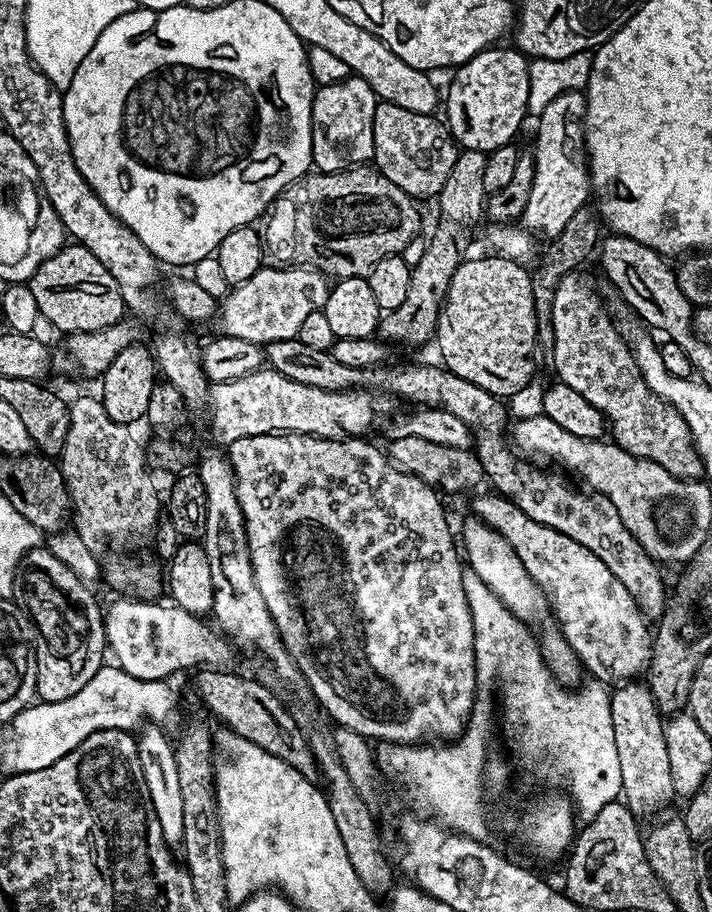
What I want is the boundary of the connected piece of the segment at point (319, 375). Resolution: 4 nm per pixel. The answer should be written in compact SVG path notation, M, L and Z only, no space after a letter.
M297 339L267 345L266 364L278 370L278 374L286 374L286 378L302 382L302 386L314 386L318 390L331 392L389 392L400 400L413 400L416 406L439 406L454 414L454 418L462 418L473 434L474 453L481 460L487 483L492 483L493 493L505 496L510 503L518 506L518 510L522 510L522 514L534 518L534 522L550 526L558 530L558 534L566 534L566 538L574 538L574 542L586 546L590 554L598 554L598 558L606 562L606 570L610 570L610 574L614 574L614 578L618 578L618 582L630 590L645 617L659 618L664 613L666 588L664 592L664 580L660 577L661 565L648 556L632 537L630 530L626 530L622 518L618 518L618 510L607 496L589 494L587 491L575 492L563 480L563 475L560 477L552 472L543 472L540 469L543 467L525 460L513 451L506 439L509 420L500 405L503 404L501 397L490 395L486 390L474 386L474 382L458 378L443 366L435 368L432 364L420 364L415 368L412 364L400 364L397 368L386 368L381 363L372 368L358 369L342 366L341 362L333 358L331 351L314 350Z

